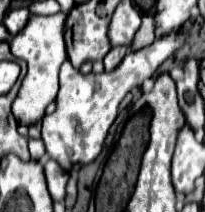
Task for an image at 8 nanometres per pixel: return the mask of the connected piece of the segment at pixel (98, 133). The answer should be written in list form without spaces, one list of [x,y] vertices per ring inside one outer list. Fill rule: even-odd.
[[[175,30],[173,34],[165,34],[165,38],[157,38],[151,46],[141,48],[137,52],[129,52],[123,62],[113,72],[103,74],[87,74],[83,76],[79,70],[71,66],[69,60],[63,62],[59,72],[59,94],[57,94],[57,110],[51,116],[43,118],[43,142],[47,148],[47,156],[55,162],[61,162],[67,174],[77,174],[85,164],[93,162],[105,142],[105,136],[117,118],[119,102],[133,88],[143,86],[145,80],[153,78],[159,66],[177,54],[177,50],[187,42],[189,34]]]

